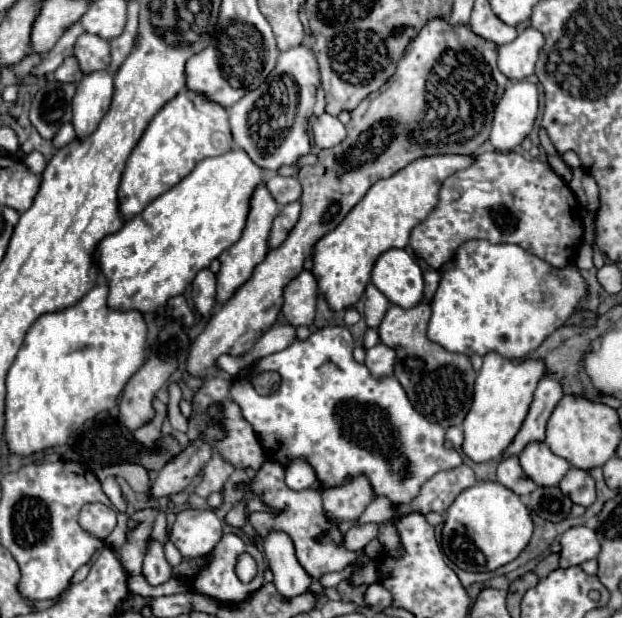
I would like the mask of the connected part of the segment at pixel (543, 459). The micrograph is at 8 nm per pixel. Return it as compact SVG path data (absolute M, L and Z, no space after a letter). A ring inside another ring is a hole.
M529 442L519 454L519 460L525 474L537 486L557 486L571 468L565 458L555 456L543 442Z

